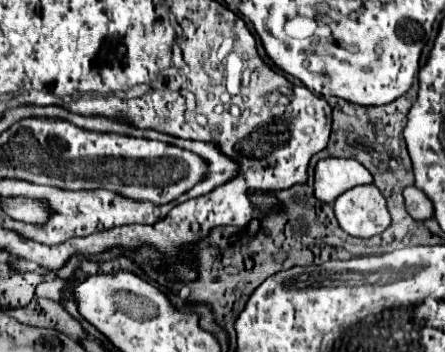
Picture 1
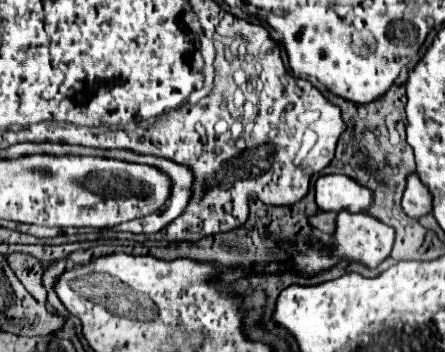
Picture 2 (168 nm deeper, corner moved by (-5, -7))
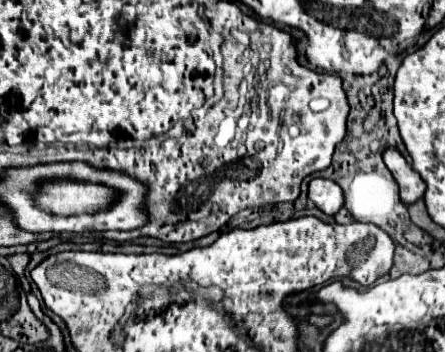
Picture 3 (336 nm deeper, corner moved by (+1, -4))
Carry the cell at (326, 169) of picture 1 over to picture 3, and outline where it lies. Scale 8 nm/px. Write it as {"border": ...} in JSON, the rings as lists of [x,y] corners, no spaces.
{"border":[[[311,179],[309,199],[327,215],[335,215],[343,207],[343,191],[335,181],[329,179]]]}

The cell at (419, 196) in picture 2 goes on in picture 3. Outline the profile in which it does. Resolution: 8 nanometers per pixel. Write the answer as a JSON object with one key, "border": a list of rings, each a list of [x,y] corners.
{"border":[[[387,147],[383,153],[383,161],[389,167],[389,171],[393,173],[399,189],[401,189],[401,199],[403,203],[411,205],[417,199],[423,197],[425,193],[425,181],[421,179],[421,175],[405,161],[405,157],[401,155],[401,151],[397,147]]]}

